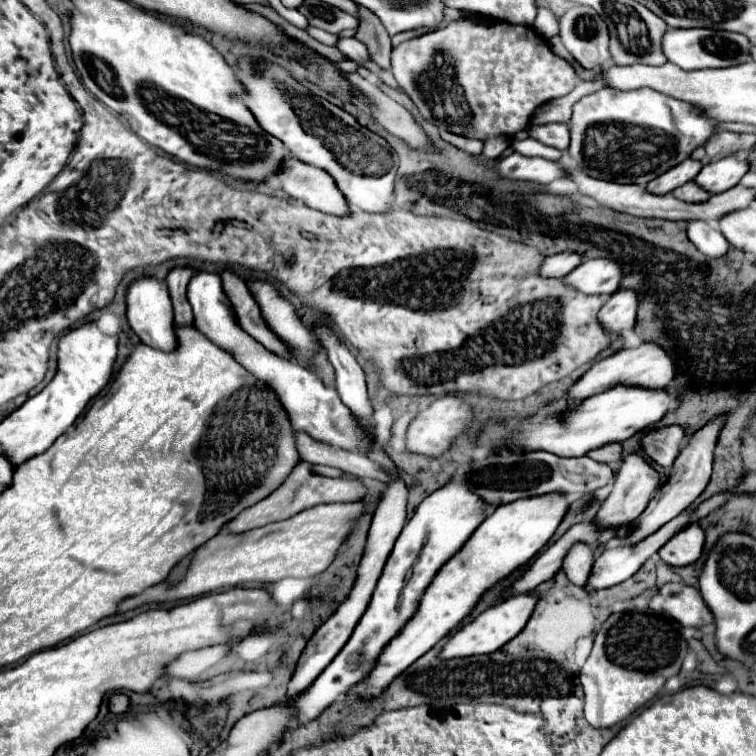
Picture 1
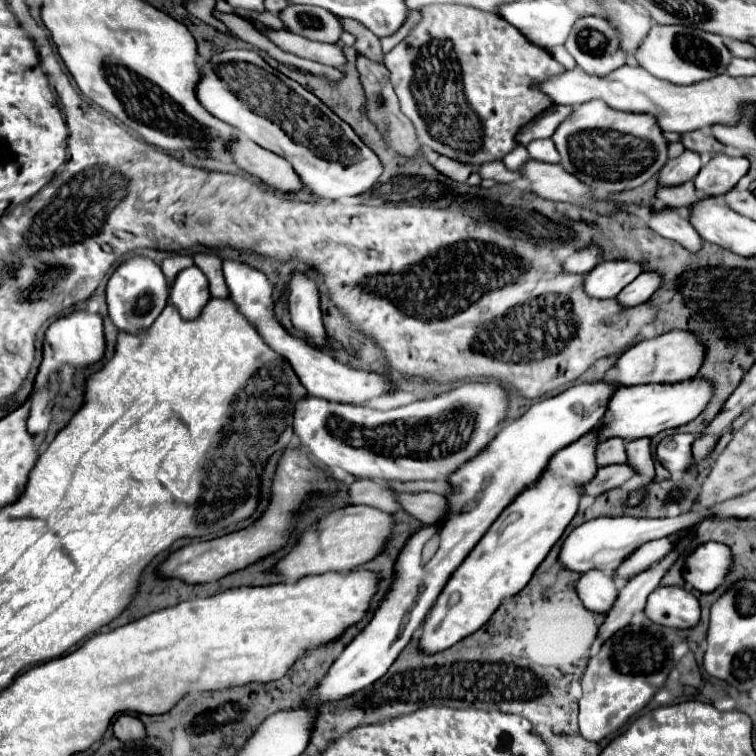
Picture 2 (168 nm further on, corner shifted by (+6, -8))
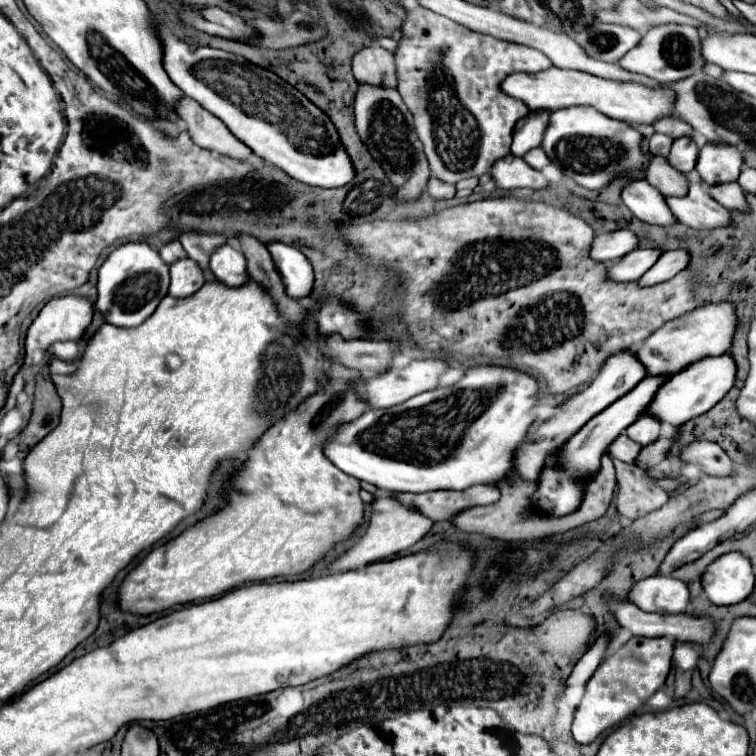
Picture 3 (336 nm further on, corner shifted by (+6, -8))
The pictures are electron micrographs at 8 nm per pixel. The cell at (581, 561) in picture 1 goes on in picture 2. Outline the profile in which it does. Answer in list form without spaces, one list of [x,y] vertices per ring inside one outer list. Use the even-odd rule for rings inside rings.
[[[590,569],[576,581],[576,593],[586,609],[606,613],[616,599],[618,587],[610,575],[604,575],[598,569]]]

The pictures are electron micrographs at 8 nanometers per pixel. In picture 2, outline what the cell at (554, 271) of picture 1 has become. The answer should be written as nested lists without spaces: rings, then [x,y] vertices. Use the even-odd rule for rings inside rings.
[[[582,249],[582,251],[576,251],[572,253],[566,261],[562,261],[562,269],[566,273],[578,273],[578,275],[584,275],[588,273],[594,265],[596,265],[596,249]]]

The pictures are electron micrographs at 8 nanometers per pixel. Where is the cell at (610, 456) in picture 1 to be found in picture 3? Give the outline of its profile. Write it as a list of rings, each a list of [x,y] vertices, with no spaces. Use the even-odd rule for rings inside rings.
[[[622,433],[622,435],[616,437],[616,441],[610,443],[608,453],[610,453],[612,457],[620,459],[620,461],[634,463],[634,461],[638,459],[638,455],[640,455],[640,449],[642,449],[642,447],[640,447],[638,443],[634,443],[626,433]]]

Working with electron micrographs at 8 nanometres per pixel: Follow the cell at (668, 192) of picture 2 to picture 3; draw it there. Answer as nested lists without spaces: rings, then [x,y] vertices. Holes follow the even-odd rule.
[[[652,155],[648,159],[648,163],[644,167],[644,177],[664,197],[670,197],[670,195],[682,197],[682,193],[688,191],[686,175],[678,173],[676,169],[672,169],[672,165],[668,165],[668,161],[664,157],[658,157],[658,155]]]

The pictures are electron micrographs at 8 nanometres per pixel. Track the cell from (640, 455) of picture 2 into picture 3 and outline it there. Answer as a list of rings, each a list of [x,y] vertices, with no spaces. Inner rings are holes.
[[[646,413],[646,415],[642,415],[636,423],[632,423],[628,429],[626,429],[626,435],[632,439],[632,441],[636,441],[636,443],[640,443],[642,447],[646,447],[646,445],[650,445],[652,441],[656,441],[656,437],[660,437],[660,419],[656,419],[654,415],[650,415],[650,413]]]

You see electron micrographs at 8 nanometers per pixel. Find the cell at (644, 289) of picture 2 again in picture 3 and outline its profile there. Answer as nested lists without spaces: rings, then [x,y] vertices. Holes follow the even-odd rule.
[[[674,249],[674,251],[664,251],[662,257],[654,263],[654,267],[638,281],[638,285],[656,285],[662,281],[672,279],[676,273],[688,267],[690,263],[690,253],[686,249]]]

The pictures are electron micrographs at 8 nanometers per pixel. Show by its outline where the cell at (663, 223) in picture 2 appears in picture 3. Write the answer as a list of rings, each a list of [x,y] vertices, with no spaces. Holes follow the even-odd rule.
[[[632,179],[622,189],[622,201],[640,221],[652,225],[672,225],[676,221],[662,193],[644,179]]]

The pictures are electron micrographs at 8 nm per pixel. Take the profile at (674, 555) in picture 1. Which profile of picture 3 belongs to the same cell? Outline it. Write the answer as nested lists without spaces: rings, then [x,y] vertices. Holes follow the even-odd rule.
[[[726,553],[706,569],[702,587],[714,605],[742,603],[750,597],[754,587],[752,565],[740,553]]]

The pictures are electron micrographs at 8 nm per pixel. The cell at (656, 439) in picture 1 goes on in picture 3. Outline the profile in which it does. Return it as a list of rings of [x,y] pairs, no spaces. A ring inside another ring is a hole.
[[[698,441],[688,445],[682,453],[682,459],[698,465],[704,473],[712,477],[732,477],[732,473],[736,471],[732,459],[716,443],[708,441]]]

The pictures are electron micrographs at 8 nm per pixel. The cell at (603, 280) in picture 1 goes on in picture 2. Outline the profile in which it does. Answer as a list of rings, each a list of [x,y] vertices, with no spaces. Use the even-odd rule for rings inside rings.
[[[604,261],[598,263],[590,273],[584,275],[584,291],[594,297],[594,299],[612,299],[616,297],[628,283],[632,283],[636,279],[636,275],[640,275],[642,269],[640,265],[632,265],[630,261]]]

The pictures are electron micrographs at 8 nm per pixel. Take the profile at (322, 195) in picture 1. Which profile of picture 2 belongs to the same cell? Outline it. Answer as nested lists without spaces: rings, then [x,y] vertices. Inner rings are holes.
[[[248,139],[236,141],[236,149],[232,149],[230,155],[240,169],[258,177],[262,183],[280,193],[298,193],[304,189],[300,177],[292,165],[288,165],[288,161],[272,151],[260,149],[260,145]]]

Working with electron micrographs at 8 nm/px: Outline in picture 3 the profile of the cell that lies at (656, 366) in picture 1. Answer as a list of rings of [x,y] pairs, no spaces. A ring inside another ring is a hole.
[[[720,301],[720,303],[706,303],[696,307],[682,317],[668,321],[664,327],[654,331],[636,353],[638,359],[646,365],[648,375],[674,375],[682,371],[686,365],[700,361],[706,355],[722,355],[732,347],[732,337],[736,331],[738,319],[734,311],[734,303]]]

